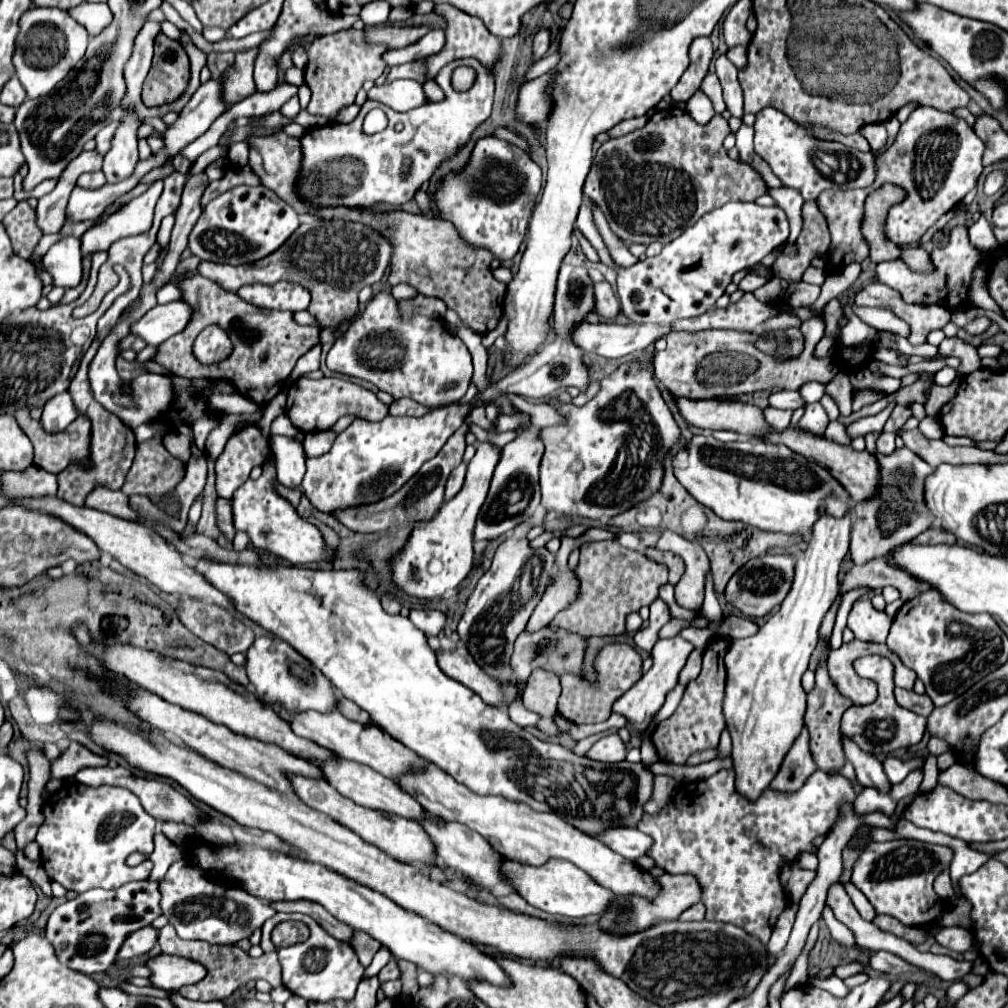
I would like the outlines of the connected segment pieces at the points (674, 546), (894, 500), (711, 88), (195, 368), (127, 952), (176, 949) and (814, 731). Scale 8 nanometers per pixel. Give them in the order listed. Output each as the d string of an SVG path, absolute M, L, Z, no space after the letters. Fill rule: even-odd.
M666 531L656 543L658 551L672 551L682 557L686 571L680 581L674 585L674 597L680 607L700 609L704 601L704 583L710 571L710 561L700 543L686 541L684 537Z
M908 447L896 449L890 455L878 455L882 461L882 497L878 501L870 501L870 505L856 505L856 519L852 525L852 541L850 541L850 555L856 565L866 565L874 557L886 555L894 545L906 543L920 535L926 527L932 525L934 517L926 513L926 505L922 505L922 477L932 471L928 463L924 463L916 453Z
M708 73L702 81L702 91L710 97L712 105L714 105L714 111L716 113L724 113L726 111L726 105L722 101L722 89L720 89L720 83L718 83L718 77L714 73Z
M186 275L178 281L178 289L182 291L182 301L190 305L192 317L186 329L166 343L158 345L156 355L152 361L160 363L174 375L182 377L206 377L206 379L228 379L238 389L240 395L252 399L258 405L266 405L274 395L282 391L286 385L296 361L318 343L318 329L316 327L302 327L294 323L292 313L282 311L268 311L256 305L242 301L236 293L224 291L214 281L208 281L202 275ZM210 323L218 323L228 329L234 341L234 353L228 361L220 361L218 365L200 365L192 355L192 343L196 335Z
M142 927L134 933L130 933L120 951L118 951L118 961L124 961L124 959L130 959L130 957L136 957L136 955L144 955L148 953L152 947L154 947L154 941L158 937L158 931L154 927Z
M166 925L164 929L160 929L160 947L162 947L162 953L168 953L168 955L180 955L180 957L188 957L188 959L194 959L198 963L202 963L206 967L206 977L194 985L186 985L186 987L180 987L180 995L186 997L186 999L198 999L198 1001L212 1001L212 999L226 999L230 997L238 987L244 987L248 985L250 981L258 981L258 979L264 979L268 981L272 987L278 987L282 985L282 979L280 979L280 965L278 965L278 959L276 959L276 953L264 953L262 957L254 959L250 957L242 947L238 945L214 945L214 943L208 943L208 941L186 941L186 939L180 939L176 935L176 929L172 925Z
M818 665L816 671L816 687L808 693L808 709L806 709L806 729L810 733L810 751L820 771L826 771L828 775L836 775L844 763L846 755L842 749L842 735L840 735L840 717L850 707L850 701L844 701L844 697L836 691L834 685L830 685L830 677L826 673L826 667Z

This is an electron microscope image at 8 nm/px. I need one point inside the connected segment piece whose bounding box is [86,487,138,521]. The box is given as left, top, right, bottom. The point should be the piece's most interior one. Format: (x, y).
(114, 502)

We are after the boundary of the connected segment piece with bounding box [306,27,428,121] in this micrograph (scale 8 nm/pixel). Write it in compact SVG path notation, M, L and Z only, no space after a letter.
M366 27L362 31L346 29L332 35L322 35L318 41L306 47L306 83L312 89L312 103L308 105L308 113L322 115L330 121L336 119L342 107L354 103L354 97L364 81L376 81L382 75L386 63L380 61L380 53L386 49L406 47L418 41L418 37L426 35L426 31L426 27Z

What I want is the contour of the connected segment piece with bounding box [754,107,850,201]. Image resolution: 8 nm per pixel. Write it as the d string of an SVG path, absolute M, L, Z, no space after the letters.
M766 107L756 115L756 123L754 123L754 149L756 153L772 167L774 175L782 181L784 187L796 189L800 191L800 195L804 197L804 201L816 199L822 191L832 189L834 185L838 187L838 183L834 183L832 179L824 177L816 165L814 165L814 155L818 151L828 151L828 153L850 153L848 147L836 143L836 141L820 141L816 137L812 137L810 133L806 133L806 129L798 123L794 123L790 117L786 117L782 111L774 109L774 107Z

